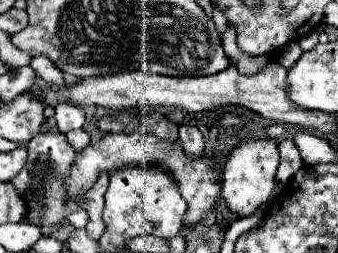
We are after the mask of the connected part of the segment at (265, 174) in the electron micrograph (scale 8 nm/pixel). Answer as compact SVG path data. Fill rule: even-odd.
M254 138L254 140L238 142L238 146L226 158L224 174L222 174L222 198L226 202L226 208L234 216L238 218L252 216L262 204L274 200L274 196L278 194L276 192L278 162L280 162L280 152L274 140Z

